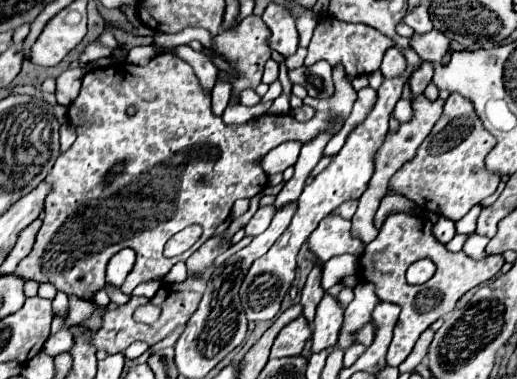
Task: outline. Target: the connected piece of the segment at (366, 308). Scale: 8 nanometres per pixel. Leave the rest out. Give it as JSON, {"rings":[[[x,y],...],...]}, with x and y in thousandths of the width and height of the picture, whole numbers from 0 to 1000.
{"rings":[[[692,747],[685,757],[685,789],[665,815],[665,858],[654,894],[654,910],[662,921],[673,921],[685,905],[685,873],[692,873],[700,858],[720,847],[716,826],[727,810],[727,799],[735,799],[735,789],[723,773],[723,752]]]}

